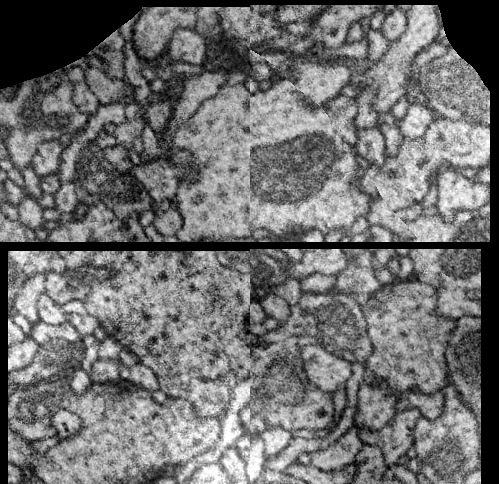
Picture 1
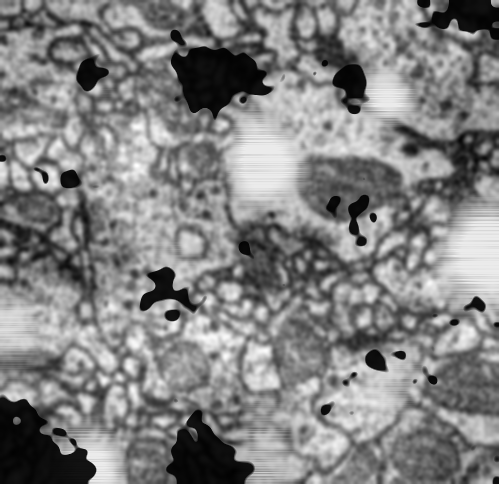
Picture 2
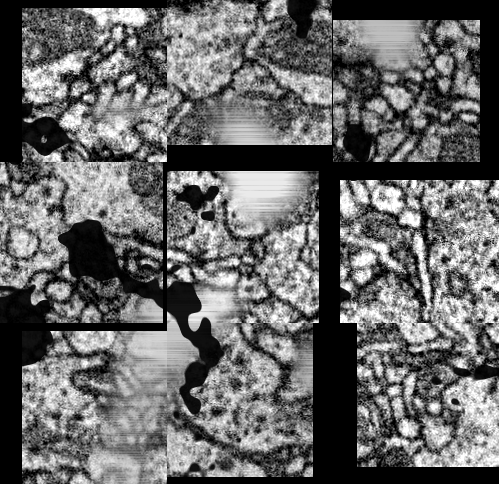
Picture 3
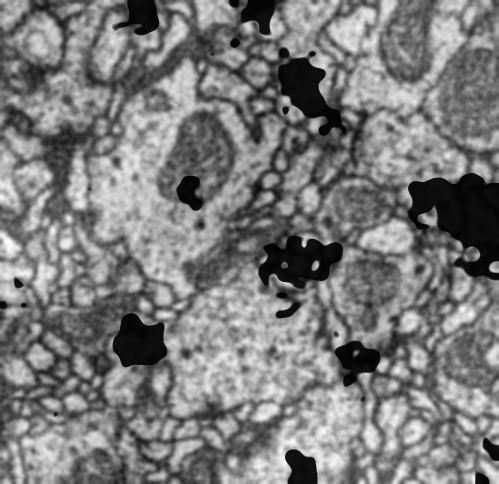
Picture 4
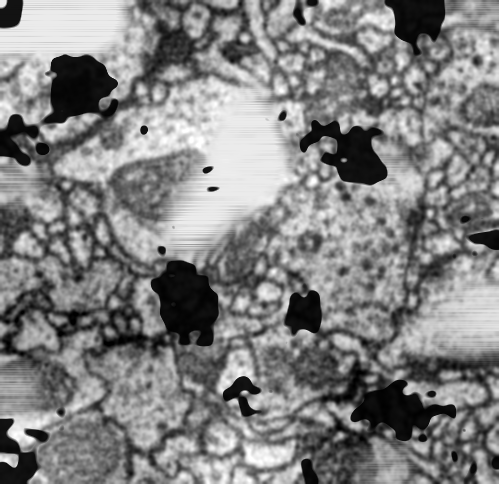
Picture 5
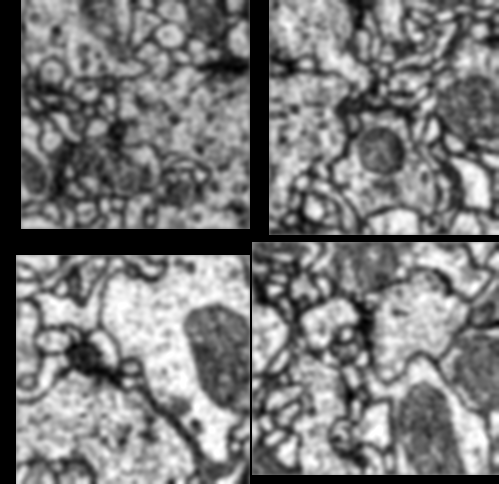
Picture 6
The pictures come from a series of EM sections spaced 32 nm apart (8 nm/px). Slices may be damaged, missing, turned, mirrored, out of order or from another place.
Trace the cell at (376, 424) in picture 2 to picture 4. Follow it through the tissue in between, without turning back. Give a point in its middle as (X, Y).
(411, 156)

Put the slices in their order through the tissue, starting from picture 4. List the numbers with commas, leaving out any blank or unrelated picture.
4, 1, 5, 6, 2, 3

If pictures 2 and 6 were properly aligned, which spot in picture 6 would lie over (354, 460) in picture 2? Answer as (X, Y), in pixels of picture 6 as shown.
(482, 303)

